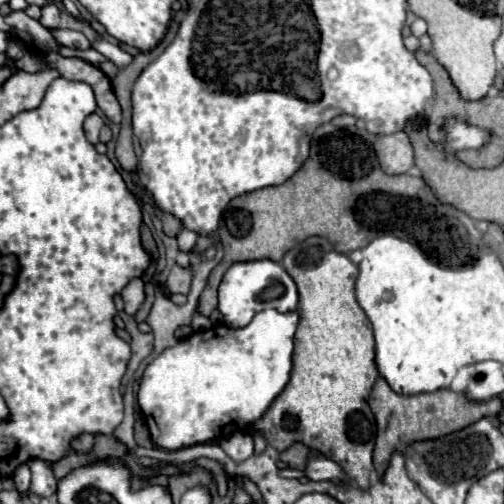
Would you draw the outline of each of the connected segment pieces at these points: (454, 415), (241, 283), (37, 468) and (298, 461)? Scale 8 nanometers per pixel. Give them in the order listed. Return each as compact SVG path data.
M377 378L369 396L369 406L377 420L377 442L373 452L373 464L377 474L383 474L393 452L403 452L405 446L415 440L439 438L459 428L465 428L477 422L479 418L495 416L501 412L503 402L497 396L493 400L487 400L485 404L477 404L475 400L469 400L465 392L453 392L447 388L441 388L437 392L421 392L417 396L401 396L389 388L385 378Z
M251 260L233 264L219 286L219 312L223 314L223 322L229 328L243 328L253 320L253 316L261 310L275 308L279 312L295 312L297 310L297 286L293 278L285 272L285 268L273 260Z
M31 458L31 460L27 460L27 466L31 470L29 492L33 492L33 494L37 494L41 498L47 498L47 496L51 496L51 494L57 492L57 478L49 470L47 462Z
M295 442L291 448L287 448L285 452L279 454L279 460L287 462L289 466L303 466L307 460L307 452L309 452L309 448L305 444Z

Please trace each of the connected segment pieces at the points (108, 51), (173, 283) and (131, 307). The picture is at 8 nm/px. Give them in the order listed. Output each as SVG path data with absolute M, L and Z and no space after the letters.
M101 38L92 43L92 48L103 54L117 67L128 65L132 61L132 56L121 49L119 45L112 44Z
M173 266L167 276L167 288L171 294L187 294L191 284L191 270L183 270L179 266Z
M133 278L123 290L121 290L121 298L125 302L125 312L129 316L133 316L137 312L137 308L141 306L141 302L145 300L145 292L143 292L143 282L141 278Z

